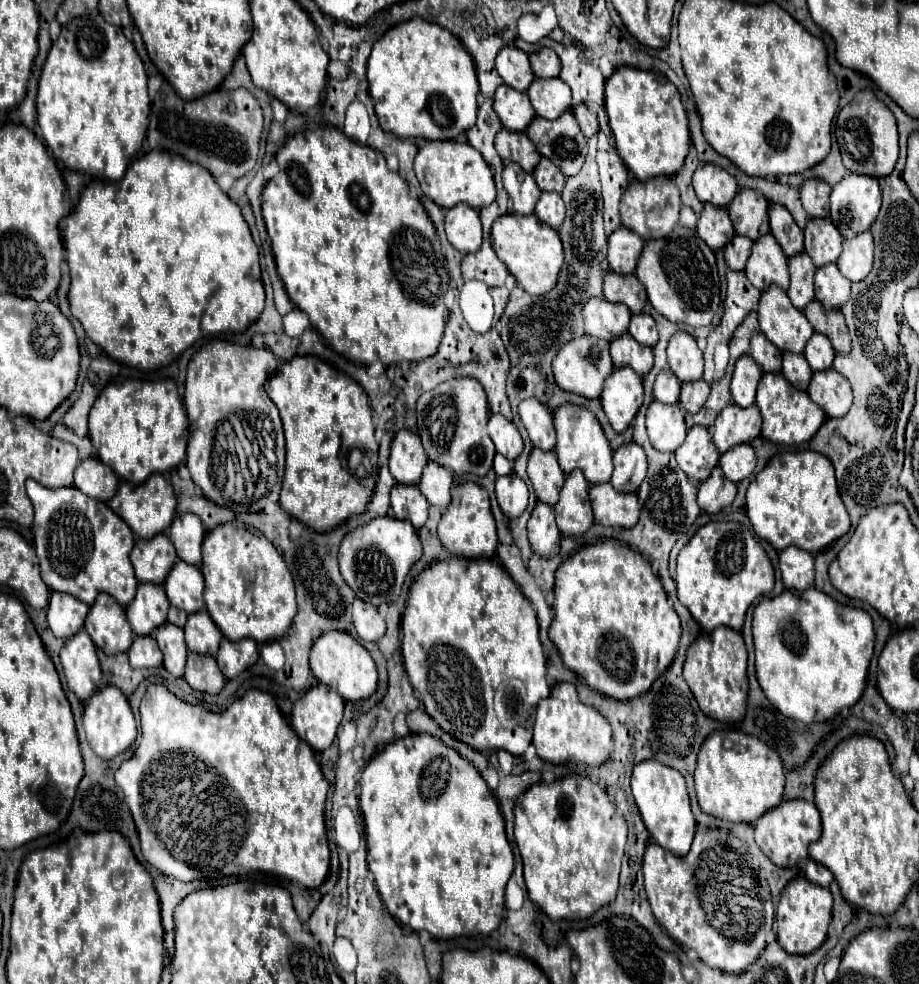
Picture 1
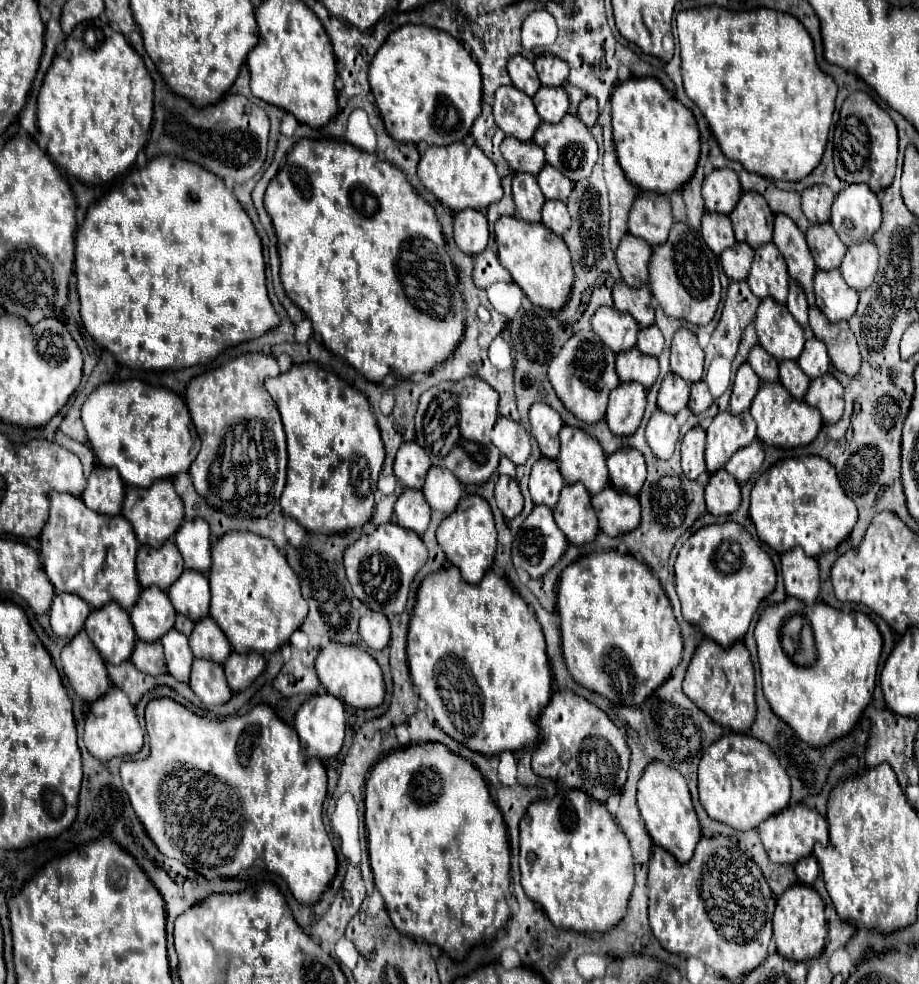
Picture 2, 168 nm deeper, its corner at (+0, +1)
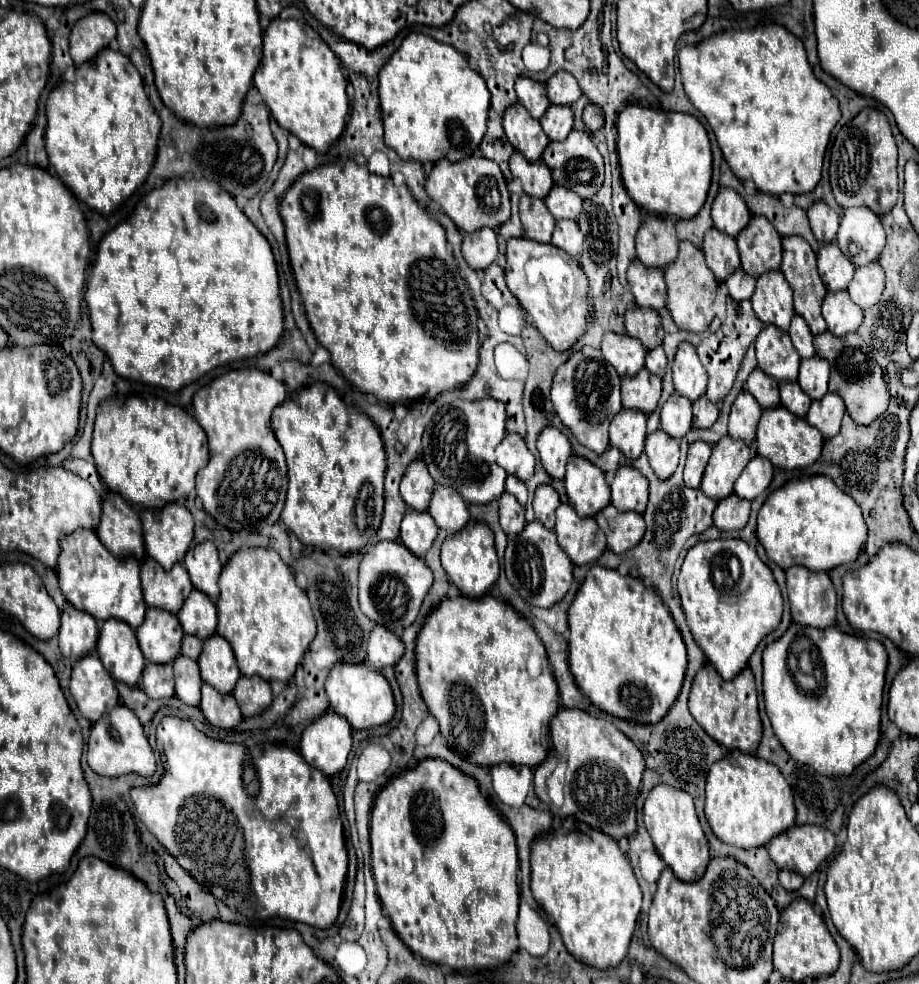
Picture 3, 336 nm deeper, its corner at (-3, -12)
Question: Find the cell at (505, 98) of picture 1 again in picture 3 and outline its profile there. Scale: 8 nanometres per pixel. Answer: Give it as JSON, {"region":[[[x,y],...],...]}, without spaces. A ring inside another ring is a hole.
{"region":[[[513,104],[503,112],[503,130],[515,150],[531,162],[539,160],[549,144],[541,124],[521,104]]]}

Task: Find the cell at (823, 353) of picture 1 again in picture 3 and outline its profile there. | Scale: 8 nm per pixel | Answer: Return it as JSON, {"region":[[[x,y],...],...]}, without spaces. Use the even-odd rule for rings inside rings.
{"region":[[[813,356],[807,360],[801,360],[801,368],[799,368],[799,386],[803,388],[803,392],[811,398],[821,398],[827,394],[827,380],[829,380],[829,364],[827,360]]]}

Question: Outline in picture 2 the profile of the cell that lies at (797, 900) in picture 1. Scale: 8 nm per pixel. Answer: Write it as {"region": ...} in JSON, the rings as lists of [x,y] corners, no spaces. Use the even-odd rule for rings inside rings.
{"region":[[[794,885],[782,893],[776,903],[776,911],[772,917],[774,925],[774,943],[776,951],[790,961],[806,961],[814,959],[824,951],[828,937],[828,923],[824,917],[824,901],[820,895],[808,885]]]}

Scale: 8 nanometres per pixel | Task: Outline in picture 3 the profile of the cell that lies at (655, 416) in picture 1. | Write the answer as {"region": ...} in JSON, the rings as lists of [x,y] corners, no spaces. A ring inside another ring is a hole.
{"region":[[[655,430],[645,440],[645,454],[649,456],[653,472],[661,480],[667,480],[673,476],[679,464],[679,440],[667,436],[663,430]]]}

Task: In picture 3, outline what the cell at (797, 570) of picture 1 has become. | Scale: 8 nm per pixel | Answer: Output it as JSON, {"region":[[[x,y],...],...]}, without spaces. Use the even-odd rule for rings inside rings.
{"region":[[[803,566],[787,570],[787,596],[793,622],[825,628],[835,622],[837,594],[827,572],[813,572]]]}

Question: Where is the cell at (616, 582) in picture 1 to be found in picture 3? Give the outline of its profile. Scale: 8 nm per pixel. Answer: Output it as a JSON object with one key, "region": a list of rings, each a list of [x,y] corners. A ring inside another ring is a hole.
{"region":[[[595,564],[589,572],[587,572],[587,578],[585,582],[581,584],[575,600],[571,602],[571,608],[569,608],[569,616],[567,616],[567,622],[569,622],[569,670],[575,678],[575,684],[579,686],[579,690],[603,712],[611,714],[611,716],[617,716],[617,718],[623,718],[623,720],[631,720],[631,722],[637,722],[637,724],[657,724],[671,708],[671,704],[675,702],[679,690],[681,690],[681,682],[683,682],[683,676],[685,676],[685,670],[687,670],[687,650],[685,650],[685,644],[683,644],[683,638],[681,638],[681,632],[679,628],[675,628],[675,622],[671,620],[671,612],[667,610],[667,606],[663,604],[663,600],[659,598],[659,594],[655,592],[653,586],[649,586],[645,580],[641,578],[635,578],[635,576],[623,576],[619,574],[617,570],[613,568],[605,568],[605,566],[599,566]]]}

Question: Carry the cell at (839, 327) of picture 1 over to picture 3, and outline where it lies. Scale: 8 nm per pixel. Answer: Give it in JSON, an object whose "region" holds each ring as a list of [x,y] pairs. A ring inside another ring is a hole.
{"region":[[[823,332],[823,334],[817,334],[813,342],[815,342],[817,356],[829,360],[829,364],[831,364],[829,392],[835,392],[843,398],[847,412],[853,416],[853,420],[861,426],[867,426],[875,418],[879,418],[887,410],[889,390],[883,382],[881,366],[867,352],[867,344],[857,336],[857,332],[841,336],[841,338],[833,336],[831,332]]]}

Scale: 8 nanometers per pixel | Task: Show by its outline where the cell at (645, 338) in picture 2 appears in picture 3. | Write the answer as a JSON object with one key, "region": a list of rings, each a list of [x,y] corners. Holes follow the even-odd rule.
{"region":[[[657,346],[653,350],[647,352],[647,358],[645,358],[645,368],[655,374],[655,376],[665,376],[665,368],[667,368],[667,356],[663,352],[663,346]]]}

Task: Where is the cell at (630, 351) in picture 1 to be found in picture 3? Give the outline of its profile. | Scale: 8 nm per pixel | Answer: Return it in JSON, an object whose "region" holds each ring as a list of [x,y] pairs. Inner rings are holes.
{"region":[[[645,368],[635,376],[627,376],[621,382],[621,398],[623,408],[637,408],[645,414],[651,414],[661,398],[661,378],[653,376]]]}

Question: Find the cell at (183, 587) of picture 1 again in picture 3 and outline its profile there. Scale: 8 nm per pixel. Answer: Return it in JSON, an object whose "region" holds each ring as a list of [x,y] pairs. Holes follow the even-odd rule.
{"region":[[[195,590],[191,596],[187,596],[183,612],[179,612],[179,622],[183,624],[185,634],[205,640],[217,630],[217,606],[209,596],[203,596],[203,592]]]}

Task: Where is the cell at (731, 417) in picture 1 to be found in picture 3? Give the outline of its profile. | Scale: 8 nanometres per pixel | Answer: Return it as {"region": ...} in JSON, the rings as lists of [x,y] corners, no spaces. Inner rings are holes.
{"region":[[[723,436],[711,452],[709,464],[705,468],[705,476],[701,482],[701,490],[709,498],[725,498],[733,492],[733,484],[751,460],[753,450],[743,440],[733,440],[731,436]]]}

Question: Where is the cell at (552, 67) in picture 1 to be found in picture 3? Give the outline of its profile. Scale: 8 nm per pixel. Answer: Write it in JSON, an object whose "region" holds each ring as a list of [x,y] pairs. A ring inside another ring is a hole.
{"region":[[[555,72],[549,80],[547,80],[547,94],[551,104],[573,104],[579,96],[581,96],[581,88],[577,84],[577,80],[569,74],[569,72]]]}

